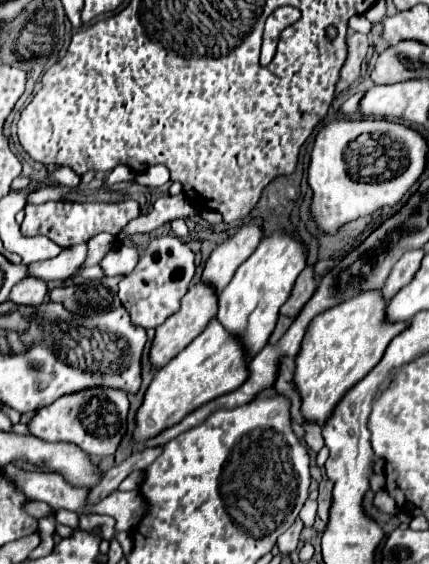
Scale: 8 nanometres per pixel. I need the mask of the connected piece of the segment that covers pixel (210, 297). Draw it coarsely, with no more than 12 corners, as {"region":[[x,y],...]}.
{"region":[[198,282],[150,346],[158,372],[216,316],[216,292]]}

